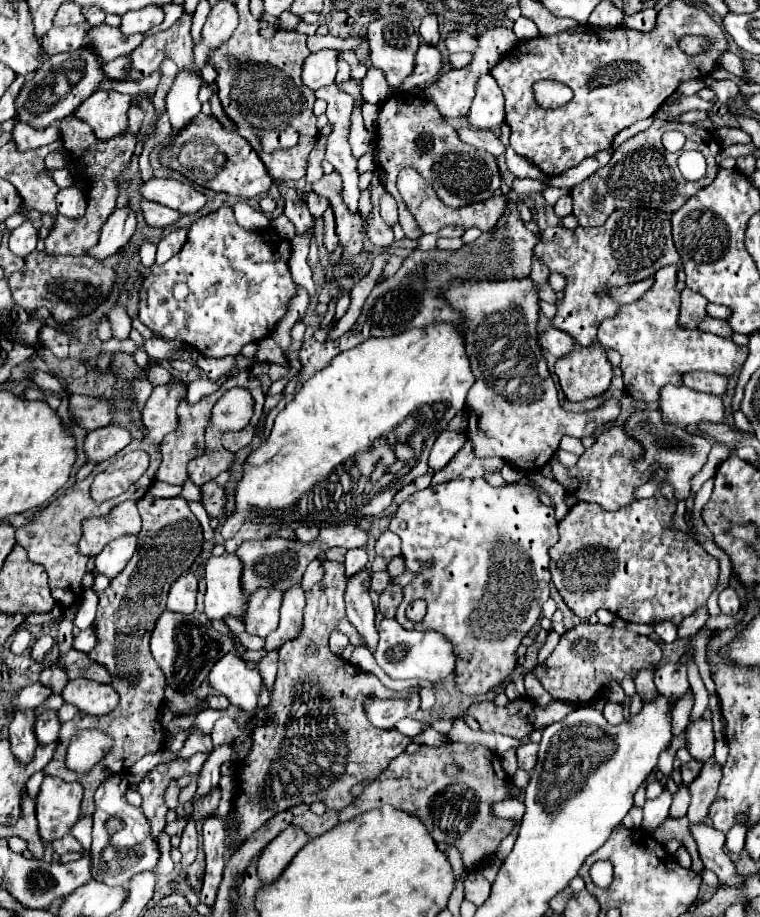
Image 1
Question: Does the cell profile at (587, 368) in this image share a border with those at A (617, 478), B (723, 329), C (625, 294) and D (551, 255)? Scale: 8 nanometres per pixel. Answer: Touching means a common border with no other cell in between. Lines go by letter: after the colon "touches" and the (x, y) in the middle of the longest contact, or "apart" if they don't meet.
A: apart
B: apart
C: apart
D: touches (587, 346)

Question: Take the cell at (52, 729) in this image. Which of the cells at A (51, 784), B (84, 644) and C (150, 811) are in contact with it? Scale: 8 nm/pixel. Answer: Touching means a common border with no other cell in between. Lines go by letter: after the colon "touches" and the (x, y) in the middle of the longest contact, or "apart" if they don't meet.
A: apart
B: apart
C: apart

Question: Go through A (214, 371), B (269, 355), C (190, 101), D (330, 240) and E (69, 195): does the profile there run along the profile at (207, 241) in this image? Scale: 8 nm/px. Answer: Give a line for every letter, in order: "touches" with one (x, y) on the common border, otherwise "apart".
A: touches (219, 357)
B: touches (264, 338)
C: apart
D: apart
E: apart

